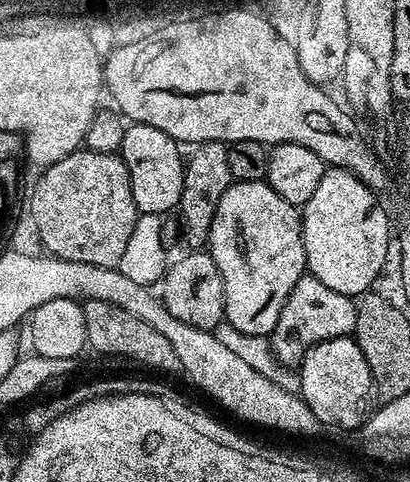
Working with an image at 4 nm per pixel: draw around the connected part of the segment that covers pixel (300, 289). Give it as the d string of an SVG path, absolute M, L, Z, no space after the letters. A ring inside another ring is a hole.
M305 273L298 284L294 284L278 316L278 324L271 332L270 345L275 359L295 367L303 362L304 354L311 346L317 346L328 338L351 335L356 329L356 307L357 303L349 295L334 292L334 288L326 288L326 284L313 274Z

